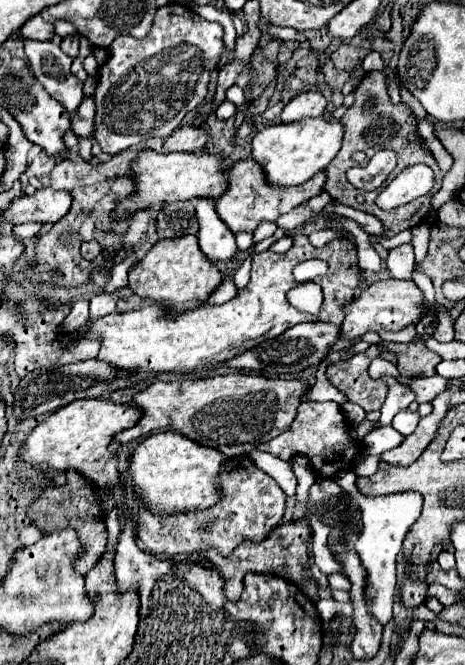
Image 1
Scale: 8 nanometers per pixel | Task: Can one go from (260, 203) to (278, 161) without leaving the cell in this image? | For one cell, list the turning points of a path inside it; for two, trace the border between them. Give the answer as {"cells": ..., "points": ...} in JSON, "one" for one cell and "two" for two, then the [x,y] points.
{"cells":"two","points":[[250,157],[259,164],[260,171],[263,171],[264,181],[268,184],[268,188],[295,187],[298,185]]}

